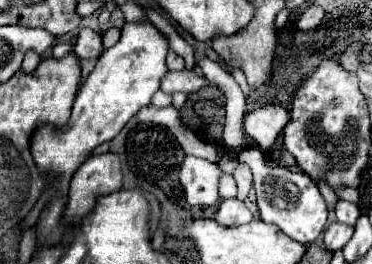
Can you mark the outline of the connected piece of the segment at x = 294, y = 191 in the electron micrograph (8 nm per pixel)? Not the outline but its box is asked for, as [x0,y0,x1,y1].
[238,150,328,246]

